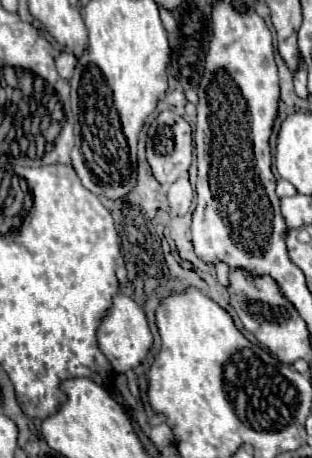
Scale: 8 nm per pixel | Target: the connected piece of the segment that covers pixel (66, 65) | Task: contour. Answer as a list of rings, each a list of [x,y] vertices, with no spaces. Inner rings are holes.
[[[60,53],[60,57],[56,59],[56,67],[58,67],[58,75],[62,79],[70,79],[72,73],[74,73],[74,67],[76,67],[76,57],[72,53]]]

